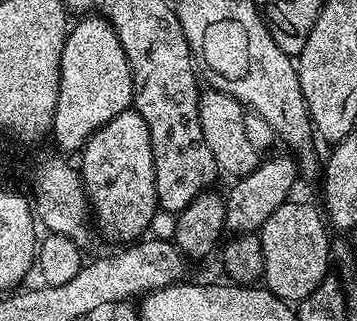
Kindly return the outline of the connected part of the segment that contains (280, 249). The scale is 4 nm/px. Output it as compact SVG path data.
M296 200L285 201L258 230L264 256L263 284L274 296L289 303L306 300L310 291L314 291L314 287L330 273L330 236L325 218L319 208L316 210L314 206Z

